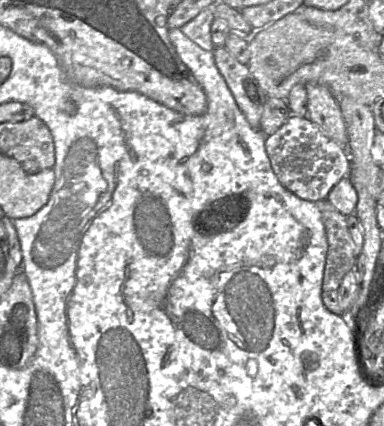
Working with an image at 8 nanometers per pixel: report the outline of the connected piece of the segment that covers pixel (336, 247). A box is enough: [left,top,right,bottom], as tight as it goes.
[314,199,356,316]

